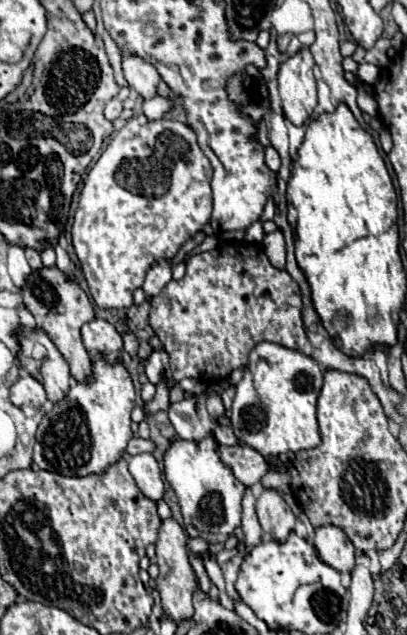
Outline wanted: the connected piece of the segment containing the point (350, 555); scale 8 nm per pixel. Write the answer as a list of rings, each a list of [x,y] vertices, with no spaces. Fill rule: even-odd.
[[[322,526],[316,530],[314,548],[318,558],[332,566],[338,572],[352,572],[354,568],[354,546],[350,544],[348,536],[336,526]]]

